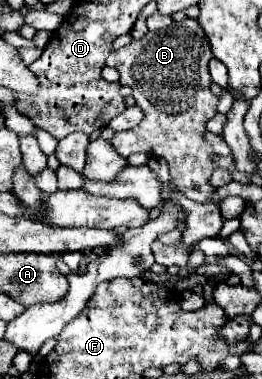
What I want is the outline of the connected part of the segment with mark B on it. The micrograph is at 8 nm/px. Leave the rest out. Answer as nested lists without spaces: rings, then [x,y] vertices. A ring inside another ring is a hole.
[[[187,18],[183,22],[173,22],[173,26],[147,34],[141,40],[133,40],[129,46],[125,46],[117,52],[111,52],[107,56],[107,66],[113,66],[121,74],[121,80],[119,80],[121,84],[127,84],[133,88],[135,104],[145,114],[143,122],[139,122],[135,128],[117,132],[111,140],[111,144],[123,156],[129,156],[133,152],[147,152],[147,154],[165,158],[169,164],[169,170],[171,170],[171,178],[173,178],[175,186],[179,188],[179,192],[187,194],[187,198],[191,198],[195,202],[205,202],[215,194],[215,188],[209,184],[209,176],[217,168],[213,164],[215,152],[213,152],[211,144],[205,140],[205,124],[207,124],[207,120],[211,120],[215,116],[215,108],[219,104],[219,96],[215,96],[209,88],[211,76],[209,76],[207,64],[209,64],[211,56],[213,56],[211,46],[209,46],[209,40],[207,40],[203,28],[199,26],[197,20],[191,20],[191,18]]]

